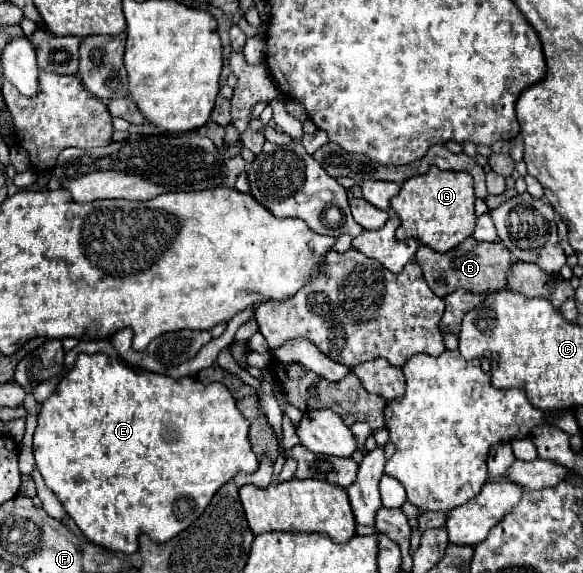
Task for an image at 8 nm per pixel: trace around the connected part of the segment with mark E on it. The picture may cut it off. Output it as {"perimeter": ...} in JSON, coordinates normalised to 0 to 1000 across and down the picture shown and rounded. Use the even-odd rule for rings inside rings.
{"perimeter":[[[141,616],[134,620],[127,644],[99,668],[96,682],[72,703],[72,714],[65,724],[65,745],[58,756],[58,798],[62,798],[62,815],[72,825],[79,846],[103,871],[113,895],[123,902],[123,909],[134,916],[144,937],[178,958],[226,969],[237,958],[233,944],[240,930],[250,930],[264,948],[281,948],[285,941],[295,941],[298,934],[326,920],[346,899],[350,885],[360,878],[367,860],[388,839],[395,839],[412,822],[432,825],[443,818],[443,798],[432,791],[429,770],[425,770],[425,745],[429,738],[412,724],[412,717],[405,714],[401,693],[381,668],[350,672],[333,658],[298,661],[285,654],[264,654],[254,647],[233,647],[220,640],[213,630],[206,630],[202,623],[189,623],[182,616],[161,616],[161,620]]]}

